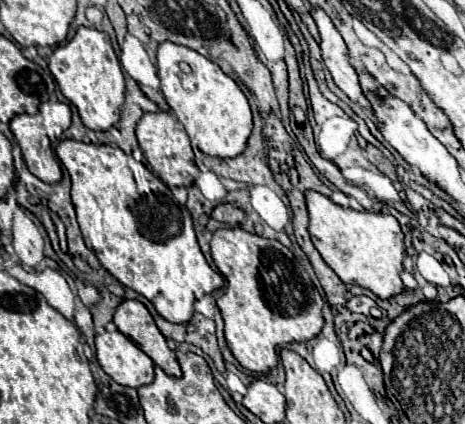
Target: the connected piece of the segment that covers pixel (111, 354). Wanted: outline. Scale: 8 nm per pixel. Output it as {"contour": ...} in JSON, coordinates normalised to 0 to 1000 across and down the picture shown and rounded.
{"contour":[[[258,781],[206,790],[215,866],[258,908],[305,913],[331,899],[331,856]]]}

